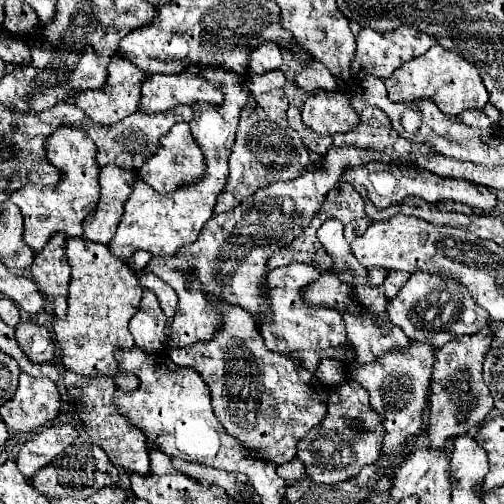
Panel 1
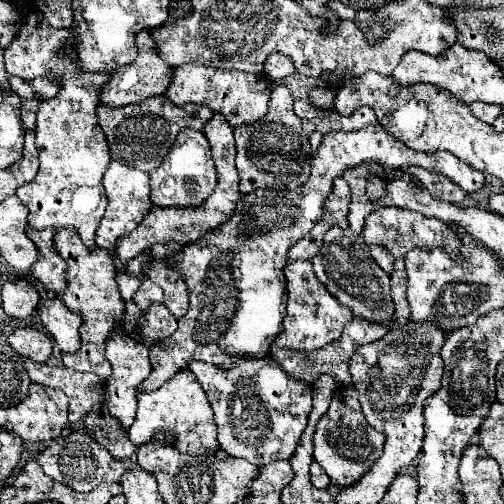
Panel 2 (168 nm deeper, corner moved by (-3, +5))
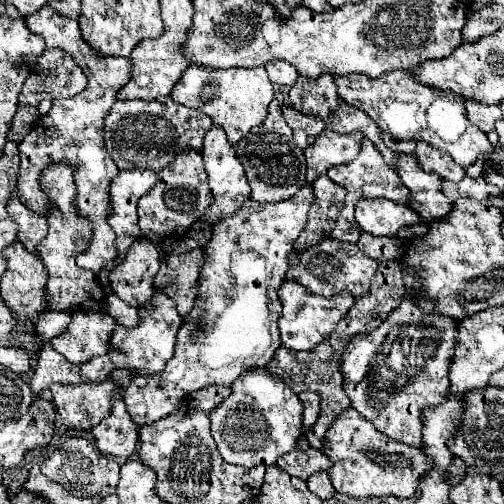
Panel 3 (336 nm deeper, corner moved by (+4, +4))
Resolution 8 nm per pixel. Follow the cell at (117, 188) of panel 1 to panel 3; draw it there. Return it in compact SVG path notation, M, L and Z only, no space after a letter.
M122 170L114 180L112 180L112 184L110 184L110 202L112 202L112 214L108 216L108 224L110 224L110 228L116 232L116 246L118 246L118 258L114 260L114 262L108 262L106 264L106 268L100 272L100 276L98 276L98 282L102 284L102 288L106 290L106 294L110 294L108 292L108 272L116 266L116 264L120 264L122 260L124 260L124 256L126 256L126 252L128 252L128 248L132 246L132 242L136 242L136 240L140 240L142 238L142 234L140 234L140 228L138 228L138 214L136 214L136 202L148 192L148 190L152 190L152 186L156 184L156 172L152 172L152 170Z

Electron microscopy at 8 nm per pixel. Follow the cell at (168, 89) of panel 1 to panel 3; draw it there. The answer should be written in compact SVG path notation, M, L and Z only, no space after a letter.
M190 66L172 90L172 100L190 108L202 108L202 114L212 118L214 126L220 126L228 134L228 142L234 146L240 138L246 138L252 126L264 122L268 116L268 104L274 100L272 82L264 68L230 68L230 70L206 70L202 66Z

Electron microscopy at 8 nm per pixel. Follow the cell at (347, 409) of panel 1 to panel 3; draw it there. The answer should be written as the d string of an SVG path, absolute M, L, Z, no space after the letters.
M354 408L344 410L324 438L322 452L332 460L332 468L328 472L332 486L336 492L364 498L364 496L396 496L396 498L414 498L418 492L418 482L432 468L432 460L420 450L412 448L404 442L396 442L386 434L378 432L372 422L364 420Z

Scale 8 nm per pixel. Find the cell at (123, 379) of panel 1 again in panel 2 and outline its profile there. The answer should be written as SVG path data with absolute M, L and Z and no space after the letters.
M113 333L113 337L107 341L107 351L105 351L105 357L109 359L111 367L113 367L113 373L111 377L107 379L107 389L109 389L109 413L113 417L117 417L121 421L121 425L125 429L131 427L133 419L135 419L135 409L137 409L137 385L143 383L143 379L149 377L151 373L151 363L149 363L149 349L127 337L127 335L121 335L121 333Z

